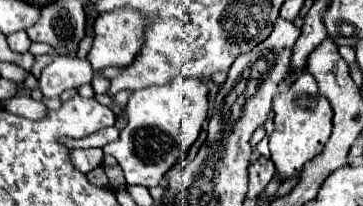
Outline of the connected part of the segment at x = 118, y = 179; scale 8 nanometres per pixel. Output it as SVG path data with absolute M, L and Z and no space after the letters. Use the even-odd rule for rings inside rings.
M115 164L115 166L105 166L105 174L107 174L109 184L111 184L113 188L123 186L123 172L121 172L119 164Z

